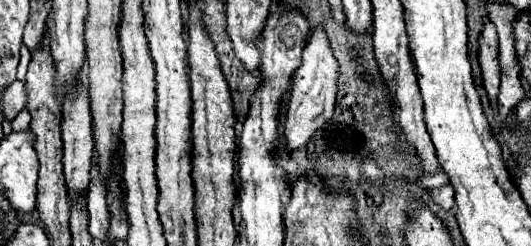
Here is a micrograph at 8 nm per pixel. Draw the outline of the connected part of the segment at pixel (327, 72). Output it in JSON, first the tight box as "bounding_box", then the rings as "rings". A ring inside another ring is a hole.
{"bounding_box":[282,27,338,151],"rings":[[[318,27],[310,43],[304,47],[302,53],[302,65],[292,75],[292,89],[290,99],[286,107],[286,119],[282,129],[282,143],[288,151],[296,151],[304,147],[310,137],[330,119],[330,113],[334,113],[334,93],[336,93],[336,81],[338,81],[338,61],[334,59],[330,51],[330,41],[322,27]]]}

